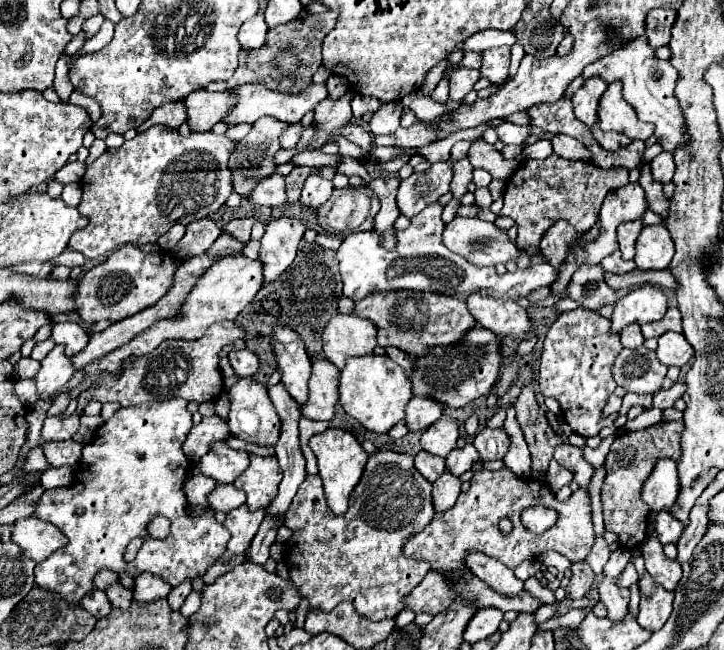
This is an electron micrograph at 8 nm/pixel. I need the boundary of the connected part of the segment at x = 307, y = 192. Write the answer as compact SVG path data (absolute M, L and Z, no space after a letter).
M317 173L309 175L305 185L303 185L303 193L301 193L301 205L305 207L321 207L329 197L331 197L331 191L333 191L333 183L319 177Z

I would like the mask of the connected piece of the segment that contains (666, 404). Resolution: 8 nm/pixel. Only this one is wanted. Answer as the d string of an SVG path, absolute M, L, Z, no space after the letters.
M675 383L671 389L661 389L653 395L653 407L657 409L669 409L669 407L674 407L679 411L685 409L685 401L683 401L681 395L685 393L685 383Z

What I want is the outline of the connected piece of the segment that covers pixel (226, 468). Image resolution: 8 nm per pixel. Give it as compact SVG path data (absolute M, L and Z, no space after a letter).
M225 441L213 443L209 453L201 457L197 467L205 477L213 477L217 483L233 483L241 471L249 465L249 455L245 451L233 451Z

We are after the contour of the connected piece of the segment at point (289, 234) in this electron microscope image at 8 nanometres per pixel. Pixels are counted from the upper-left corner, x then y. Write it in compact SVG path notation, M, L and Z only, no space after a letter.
M279 217L267 225L259 253L259 259L263 261L265 283L273 281L293 263L297 245L305 231L307 225L299 217Z

